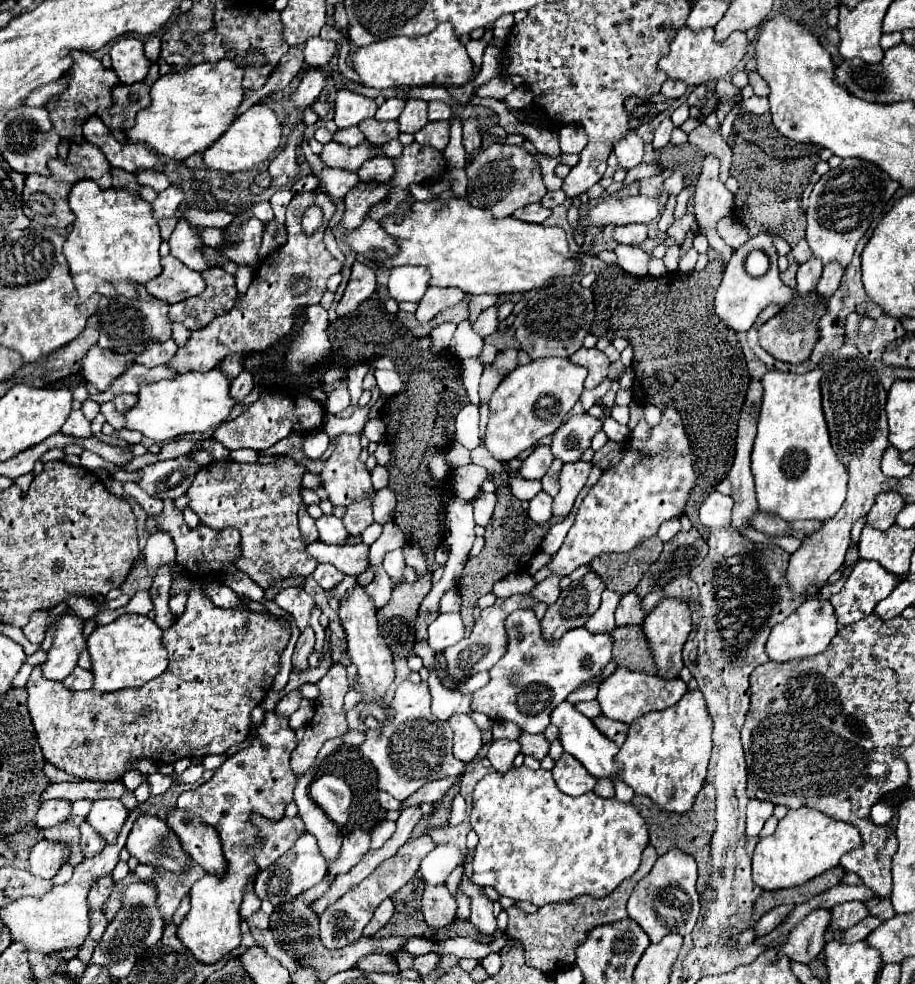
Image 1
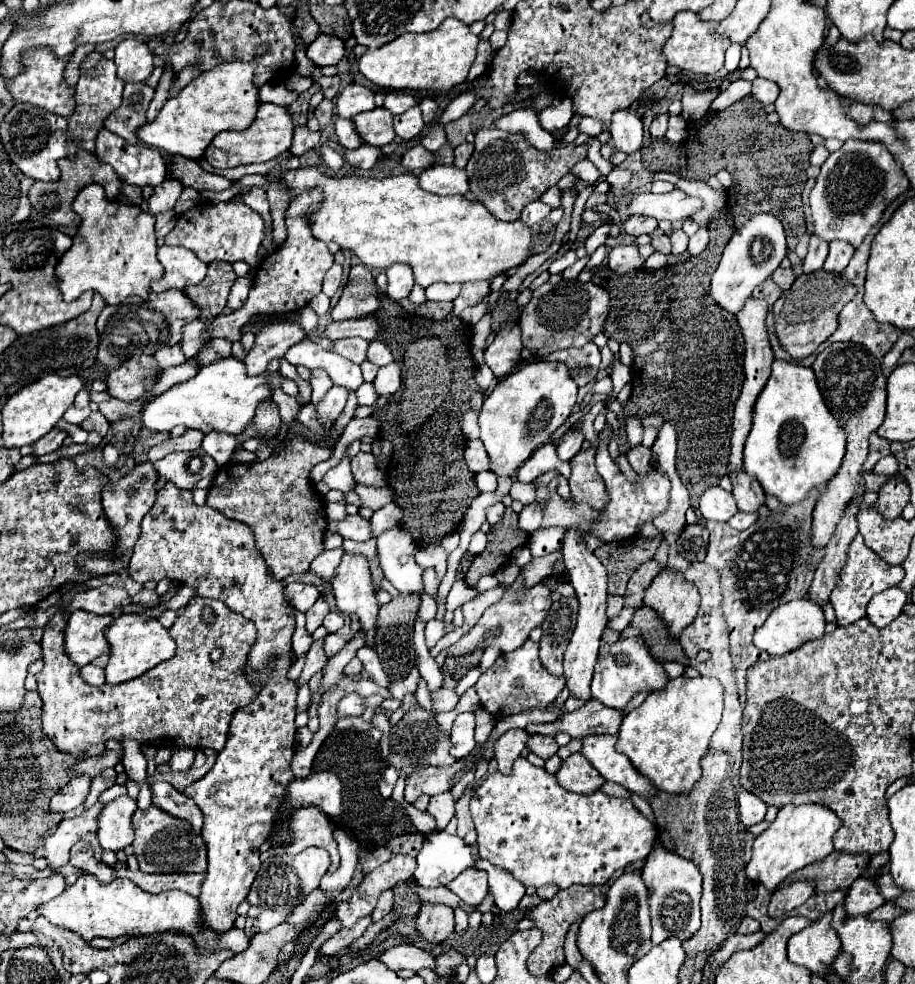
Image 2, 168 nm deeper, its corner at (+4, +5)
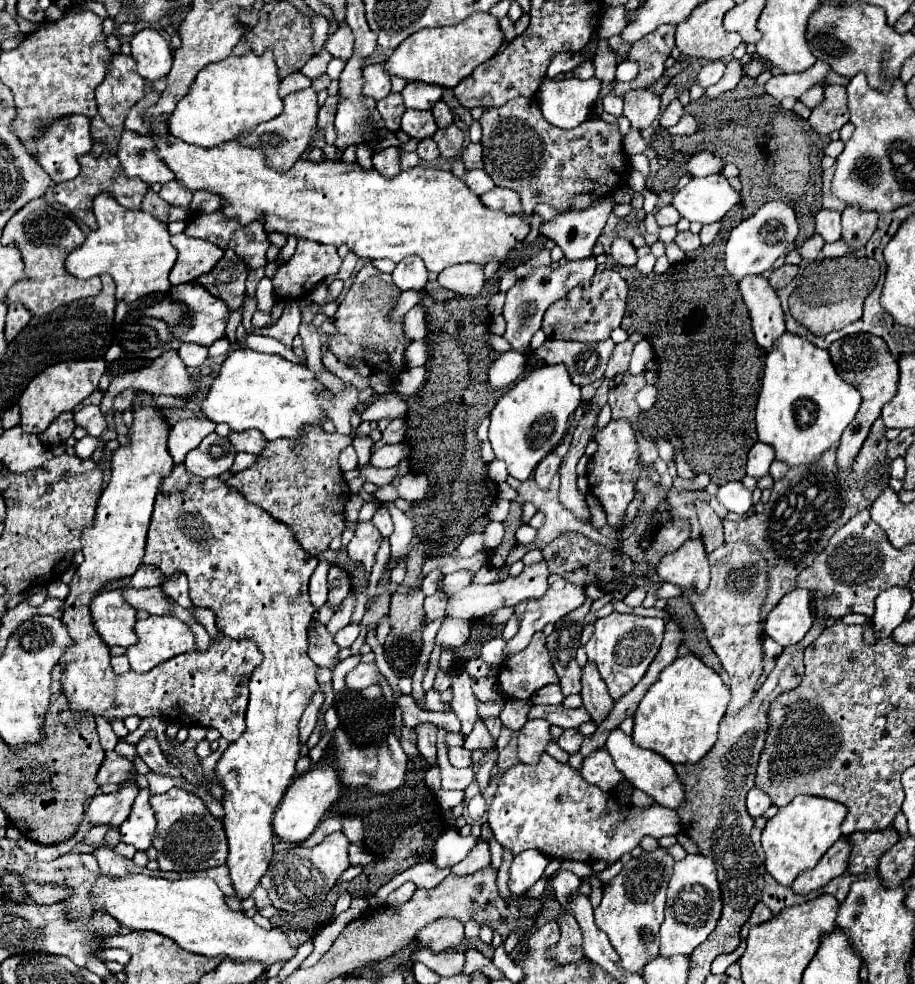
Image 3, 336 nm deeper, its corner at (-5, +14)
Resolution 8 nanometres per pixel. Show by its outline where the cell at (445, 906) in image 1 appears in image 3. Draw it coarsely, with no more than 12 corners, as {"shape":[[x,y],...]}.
{"shape":[[454,918],[426,924],[418,942],[432,952],[454,948],[464,926]]}

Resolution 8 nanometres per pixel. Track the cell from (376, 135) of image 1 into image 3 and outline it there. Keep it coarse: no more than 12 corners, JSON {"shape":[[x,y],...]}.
{"shape":[[400,94],[376,102],[390,132],[400,130],[406,110]]}

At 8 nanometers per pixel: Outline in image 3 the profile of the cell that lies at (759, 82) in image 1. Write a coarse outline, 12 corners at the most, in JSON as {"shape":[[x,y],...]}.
{"shape":[[816,62],[802,74],[776,74],[766,94],[776,100],[800,98],[810,86],[822,84],[828,64]]}

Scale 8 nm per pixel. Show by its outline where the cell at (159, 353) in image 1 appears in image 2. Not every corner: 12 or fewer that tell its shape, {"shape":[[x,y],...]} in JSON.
{"shape":[[165,345],[155,353],[161,369],[185,363],[181,345]]}

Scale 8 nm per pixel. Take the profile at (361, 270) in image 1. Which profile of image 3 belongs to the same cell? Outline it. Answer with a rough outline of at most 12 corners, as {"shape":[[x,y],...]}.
{"shape":[[366,264],[336,312],[328,350],[396,378],[410,344],[386,314],[400,292]]}

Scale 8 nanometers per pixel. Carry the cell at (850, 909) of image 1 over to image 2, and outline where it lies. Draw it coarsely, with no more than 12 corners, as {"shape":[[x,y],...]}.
{"shape":[[861,875],[845,897],[849,915],[869,915],[885,903],[877,877]]}

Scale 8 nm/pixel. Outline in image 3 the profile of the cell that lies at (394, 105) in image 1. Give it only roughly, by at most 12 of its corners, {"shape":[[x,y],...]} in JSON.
{"shape":[[408,82],[406,108],[430,110],[442,96],[440,86]]}

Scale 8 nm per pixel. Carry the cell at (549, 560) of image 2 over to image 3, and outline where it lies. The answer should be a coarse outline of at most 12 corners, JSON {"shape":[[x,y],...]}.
{"shape":[[546,560],[520,576],[470,584],[448,598],[446,616],[474,620],[546,594]]}

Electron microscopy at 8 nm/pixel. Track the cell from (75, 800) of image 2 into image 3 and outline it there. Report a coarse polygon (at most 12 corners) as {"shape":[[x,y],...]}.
{"shape":[[108,754],[102,762],[96,784],[122,784],[134,770],[132,762]]}

